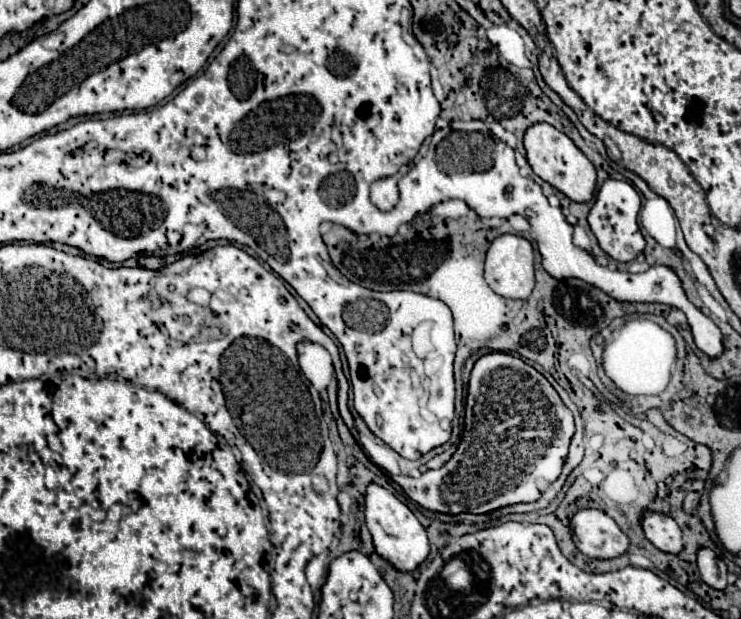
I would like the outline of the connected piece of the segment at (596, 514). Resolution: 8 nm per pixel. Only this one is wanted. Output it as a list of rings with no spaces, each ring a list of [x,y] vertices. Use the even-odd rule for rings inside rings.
[[[580,510],[570,524],[576,548],[588,558],[610,560],[628,550],[628,536],[602,510]]]

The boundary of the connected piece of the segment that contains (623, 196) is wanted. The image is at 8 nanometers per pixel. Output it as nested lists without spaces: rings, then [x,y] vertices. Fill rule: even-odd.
[[[606,180],[596,196],[592,210],[590,210],[588,222],[590,222],[590,228],[592,228],[600,248],[618,262],[634,260],[646,246],[646,240],[638,228],[640,204],[642,204],[642,200],[632,184],[622,182],[622,180]]]

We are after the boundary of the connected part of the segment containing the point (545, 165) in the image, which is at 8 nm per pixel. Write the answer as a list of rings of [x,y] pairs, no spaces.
[[[534,124],[524,134],[524,148],[526,158],[532,166],[532,170],[550,186],[560,190],[564,196],[568,196],[574,202],[588,202],[594,196],[596,190],[596,168],[592,162],[576,148],[576,144],[560,130],[556,130],[550,124]]]

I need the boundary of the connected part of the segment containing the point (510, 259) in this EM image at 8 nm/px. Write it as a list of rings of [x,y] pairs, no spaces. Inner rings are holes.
[[[518,234],[498,236],[486,252],[484,280],[502,298],[516,298],[516,300],[528,298],[534,288],[534,250],[530,242]]]

